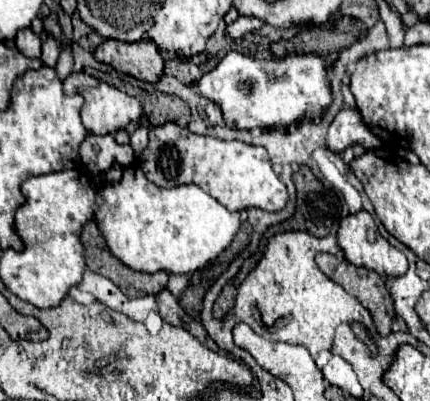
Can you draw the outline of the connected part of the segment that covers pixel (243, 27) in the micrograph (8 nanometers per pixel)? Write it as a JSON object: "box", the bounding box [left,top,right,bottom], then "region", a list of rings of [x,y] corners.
{"box":[225,17,263,39],"region":[[[239,17],[235,23],[231,23],[231,25],[227,27],[225,35],[227,35],[227,37],[237,37],[237,39],[241,39],[245,33],[249,33],[249,31],[253,31],[253,29],[259,29],[261,25],[263,25],[263,21],[257,19],[257,17]]]}

